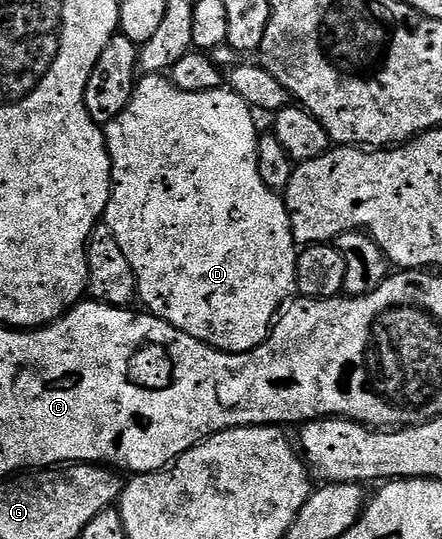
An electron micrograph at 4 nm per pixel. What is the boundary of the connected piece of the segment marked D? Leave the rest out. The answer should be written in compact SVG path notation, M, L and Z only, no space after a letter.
M142 74L134 87L134 95L128 104L128 108L124 108L124 112L120 112L120 116L116 116L116 120L112 120L104 128L106 147L110 153L110 180L112 183L110 199L106 205L106 213L104 215L104 226L105 229L112 232L116 244L120 244L120 249L123 250L124 256L128 256L128 264L132 264L132 272L136 272L136 280L138 281L137 301L139 303L143 302L146 305L143 307L160 320L164 320L176 328L180 328L180 332L188 332L188 336L192 336L196 340L200 340L217 350L228 350L231 352L254 350L260 344L264 344L266 337L269 336L276 319L279 317L280 311L295 297L298 288L296 264L298 263L300 247L292 236L292 224L290 223L290 213L286 207L285 197L279 191L268 188L268 184L264 184L264 180L260 180L260 168L258 167L258 139L260 137L260 129L258 130L257 124L254 123L254 117L256 117L256 114L251 106L243 98L236 96L233 90L229 88L219 88L209 90L208 92L184 92L180 88L176 88L169 77L160 74Z

